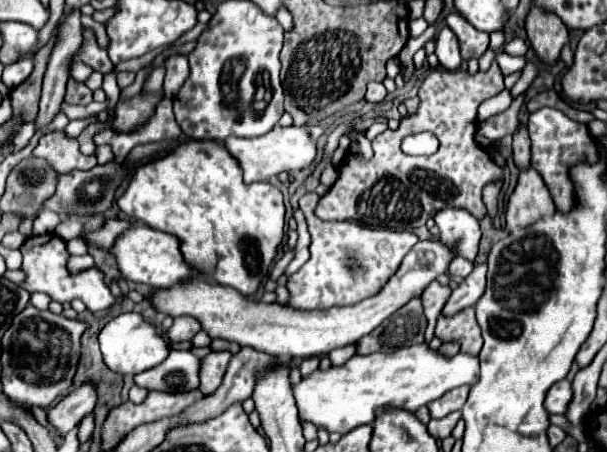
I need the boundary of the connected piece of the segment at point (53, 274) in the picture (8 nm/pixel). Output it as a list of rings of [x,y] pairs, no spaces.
[[[43,234],[43,236],[31,236],[25,240],[25,244],[21,246],[21,254],[23,254],[23,266],[21,270],[27,274],[25,282],[21,284],[27,292],[45,292],[49,294],[53,300],[57,302],[71,302],[73,298],[81,298],[87,306],[87,310],[97,312],[97,310],[105,310],[109,306],[113,306],[115,298],[109,292],[109,286],[105,284],[105,276],[101,270],[97,268],[89,268],[77,276],[71,276],[67,272],[67,258],[69,252],[65,248],[65,242],[55,236],[55,234]]]

